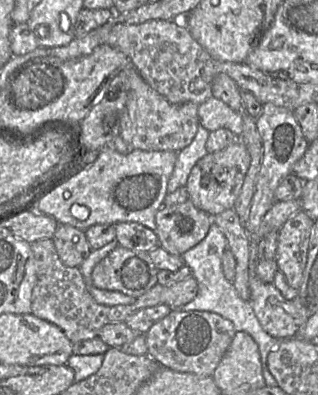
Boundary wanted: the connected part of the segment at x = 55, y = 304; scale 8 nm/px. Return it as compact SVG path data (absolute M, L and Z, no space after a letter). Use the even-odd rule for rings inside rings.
M52 239L31 243L31 249L35 258L36 273L31 314L59 327L73 344L98 338L99 332L105 325L124 322L138 310L163 304L161 295L166 287L157 284L130 305L101 305L89 293L80 269L67 267L62 263Z

